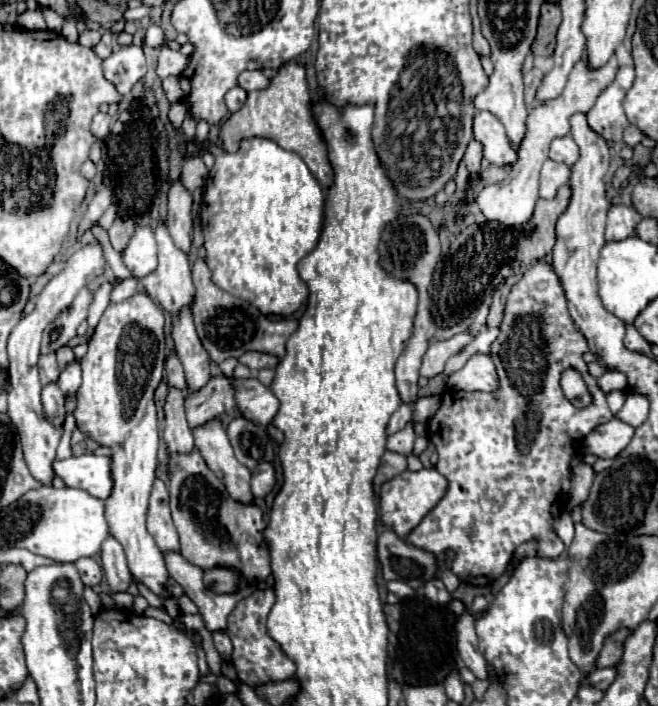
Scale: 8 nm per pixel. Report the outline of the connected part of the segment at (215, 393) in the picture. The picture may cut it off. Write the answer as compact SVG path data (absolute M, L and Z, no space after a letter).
M226 376L212 378L202 390L188 392L184 400L186 420L190 428L216 418L230 408L234 408L234 390L230 386L230 378Z

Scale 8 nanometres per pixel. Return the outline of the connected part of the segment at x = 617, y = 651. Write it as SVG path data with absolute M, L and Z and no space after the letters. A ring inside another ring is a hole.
M606 640L598 658L596 658L596 668L610 668L618 662L618 656L622 654L622 644L620 642L614 642L614 640Z

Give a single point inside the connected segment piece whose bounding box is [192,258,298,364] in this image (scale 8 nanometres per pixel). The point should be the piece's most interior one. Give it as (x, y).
(228, 327)

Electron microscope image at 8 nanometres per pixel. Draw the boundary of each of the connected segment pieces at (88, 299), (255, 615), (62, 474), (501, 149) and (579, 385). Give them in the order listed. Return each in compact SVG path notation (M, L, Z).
M86 286L74 298L74 302L56 316L54 322L48 324L42 336L42 352L54 352L76 336L78 326L86 320L88 308L92 304L92 290Z
M254 592L248 598L242 598L228 616L228 636L234 646L232 664L236 668L238 678L250 686L288 680L296 672L296 664L282 652L280 644L274 642L266 630L266 618L274 602L276 602L274 592Z
M70 456L66 460L52 462L54 474L70 488L84 490L86 494L106 500L112 492L110 480L110 458L108 456Z
M478 112L474 116L474 140L484 146L484 158L494 164L514 164L516 152L510 148L502 122L490 112Z
M566 368L560 378L560 386L564 390L564 396L576 406L576 408L586 408L592 402L592 396L588 392L588 386L582 378L582 374L576 368Z

